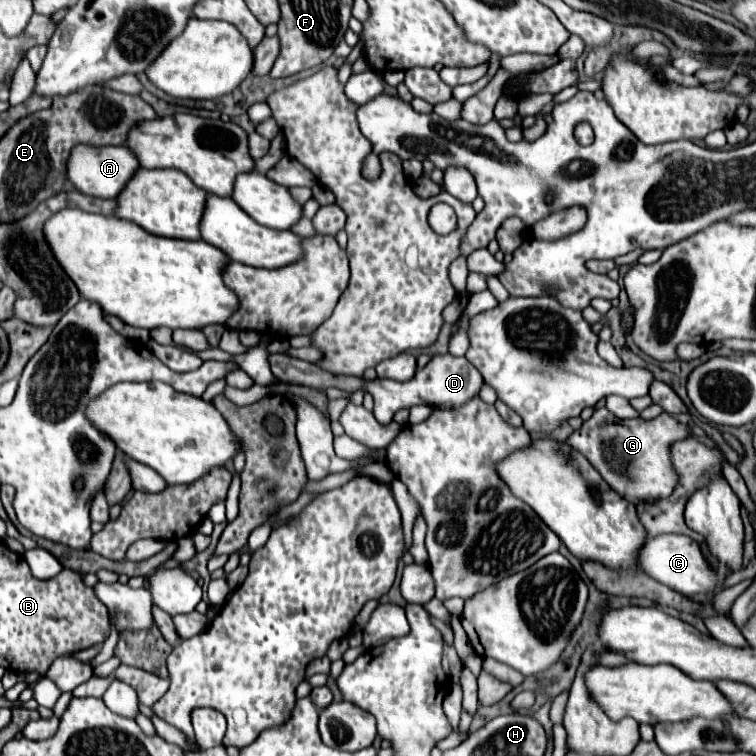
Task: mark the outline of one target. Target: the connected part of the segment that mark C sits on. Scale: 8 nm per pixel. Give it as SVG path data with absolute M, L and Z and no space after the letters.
M662 534L662 536L650 538L646 542L646 546L642 548L640 566L654 580L666 584L668 588L672 588L672 590L676 590L684 596L696 596L696 594L712 596L726 578L724 574L714 570L710 566L710 562L702 556L702 550L700 550L698 542L694 542L688 536L680 536L680 534Z

